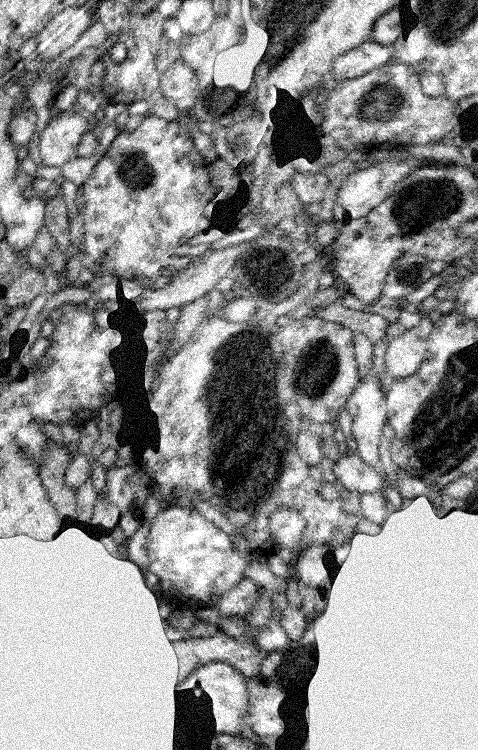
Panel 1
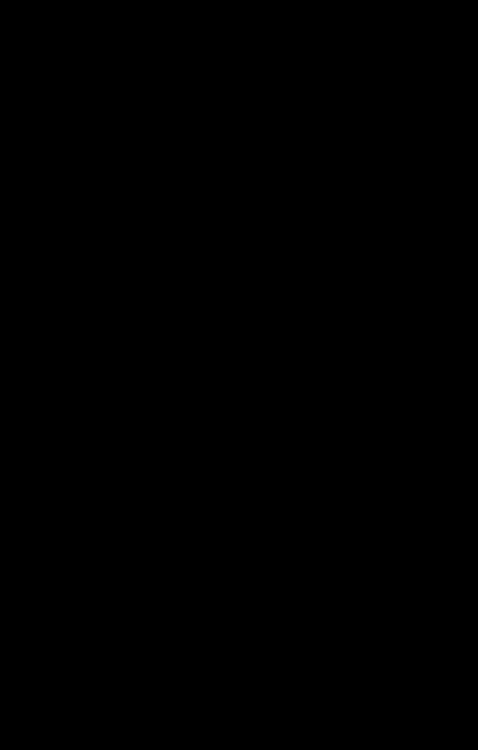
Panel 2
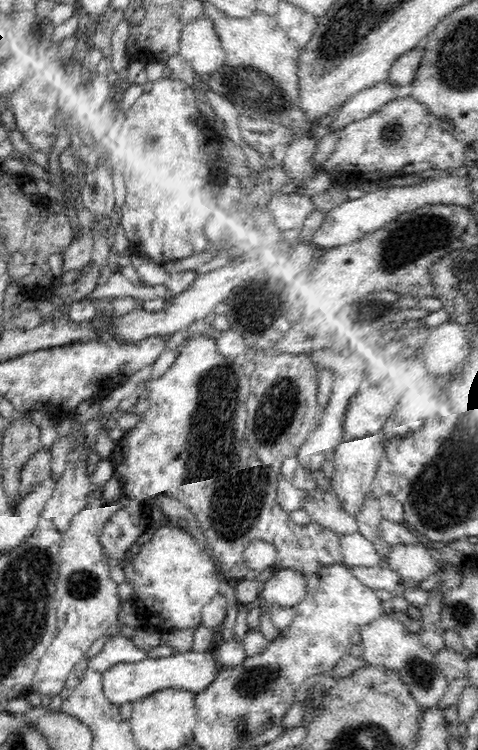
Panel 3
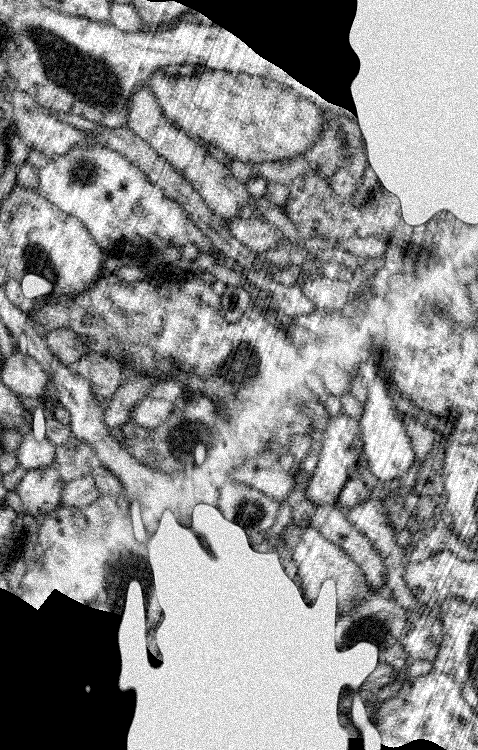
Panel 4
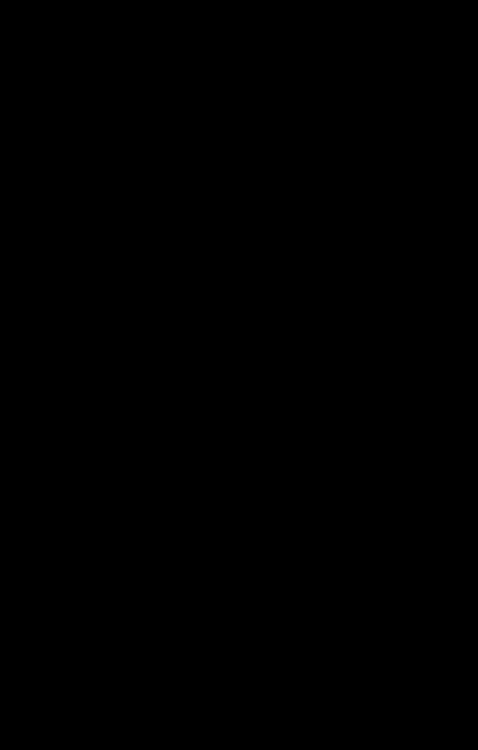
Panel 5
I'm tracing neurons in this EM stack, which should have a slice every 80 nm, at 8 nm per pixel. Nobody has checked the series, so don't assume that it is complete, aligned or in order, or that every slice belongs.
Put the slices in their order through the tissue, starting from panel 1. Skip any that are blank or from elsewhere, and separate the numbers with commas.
1, 3, 4

